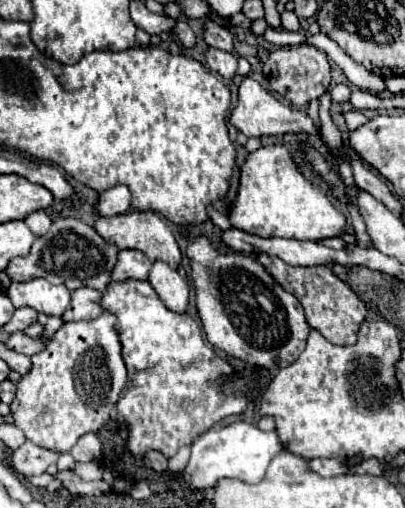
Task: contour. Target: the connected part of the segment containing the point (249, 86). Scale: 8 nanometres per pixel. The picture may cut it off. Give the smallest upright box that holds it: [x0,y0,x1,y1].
[230,77,318,137]

